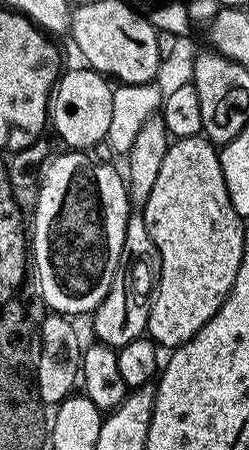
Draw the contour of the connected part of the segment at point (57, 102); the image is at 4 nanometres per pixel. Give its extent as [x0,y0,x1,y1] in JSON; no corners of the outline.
[49,65,113,149]

